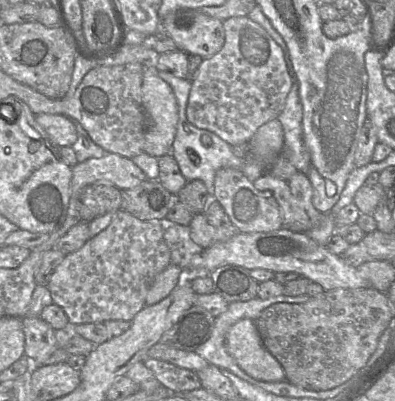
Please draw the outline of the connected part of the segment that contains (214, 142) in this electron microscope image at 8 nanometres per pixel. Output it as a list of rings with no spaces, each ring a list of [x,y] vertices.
[[[157,69],[157,74],[171,86],[178,104],[178,123],[172,145],[172,155],[186,180],[201,180],[213,197],[216,172],[221,168],[227,167],[242,171],[244,158],[236,156],[232,151],[232,146],[218,135],[206,129],[199,129],[187,120],[186,108],[191,89],[191,81],[180,79],[169,72],[161,71],[159,69]]]

